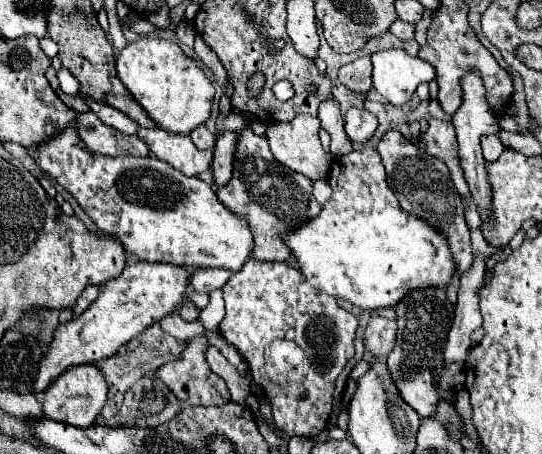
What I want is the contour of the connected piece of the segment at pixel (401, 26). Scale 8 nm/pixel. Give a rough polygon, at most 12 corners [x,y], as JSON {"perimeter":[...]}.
{"perimeter":[[394,21],[390,33],[402,41],[414,39],[414,25]]}

